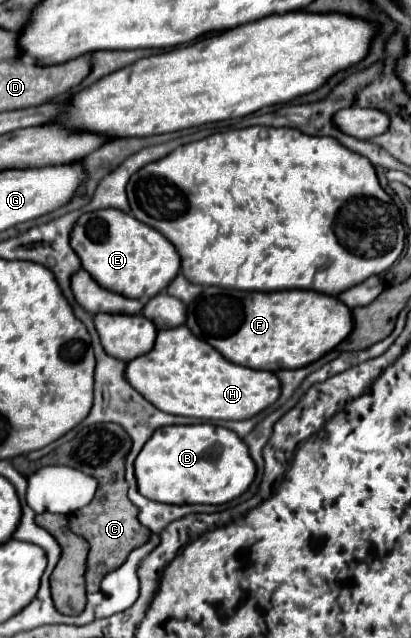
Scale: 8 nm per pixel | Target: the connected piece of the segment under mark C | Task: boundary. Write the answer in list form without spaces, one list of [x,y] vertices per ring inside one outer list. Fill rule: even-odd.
[[[95,424],[83,428],[71,442],[59,446],[45,458],[41,458],[33,466],[45,466],[45,464],[63,464],[71,466],[75,470],[81,470],[93,478],[97,478],[97,494],[89,506],[85,506],[79,512],[71,512],[69,518],[69,528],[71,532],[83,536],[89,542],[89,558],[87,558],[87,592],[97,592],[101,580],[105,574],[113,572],[119,564],[125,562],[127,554],[141,544],[147,542],[149,530],[137,520],[137,508],[131,504],[127,498],[127,482],[123,478],[123,468],[125,468],[125,452],[131,448],[131,438],[119,424]]]

